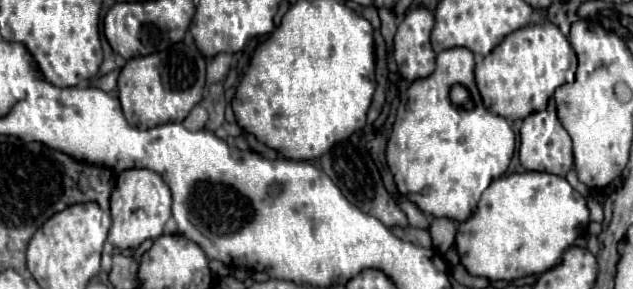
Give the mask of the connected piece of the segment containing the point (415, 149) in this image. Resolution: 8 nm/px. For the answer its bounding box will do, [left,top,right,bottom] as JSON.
[387,49,515,219]

